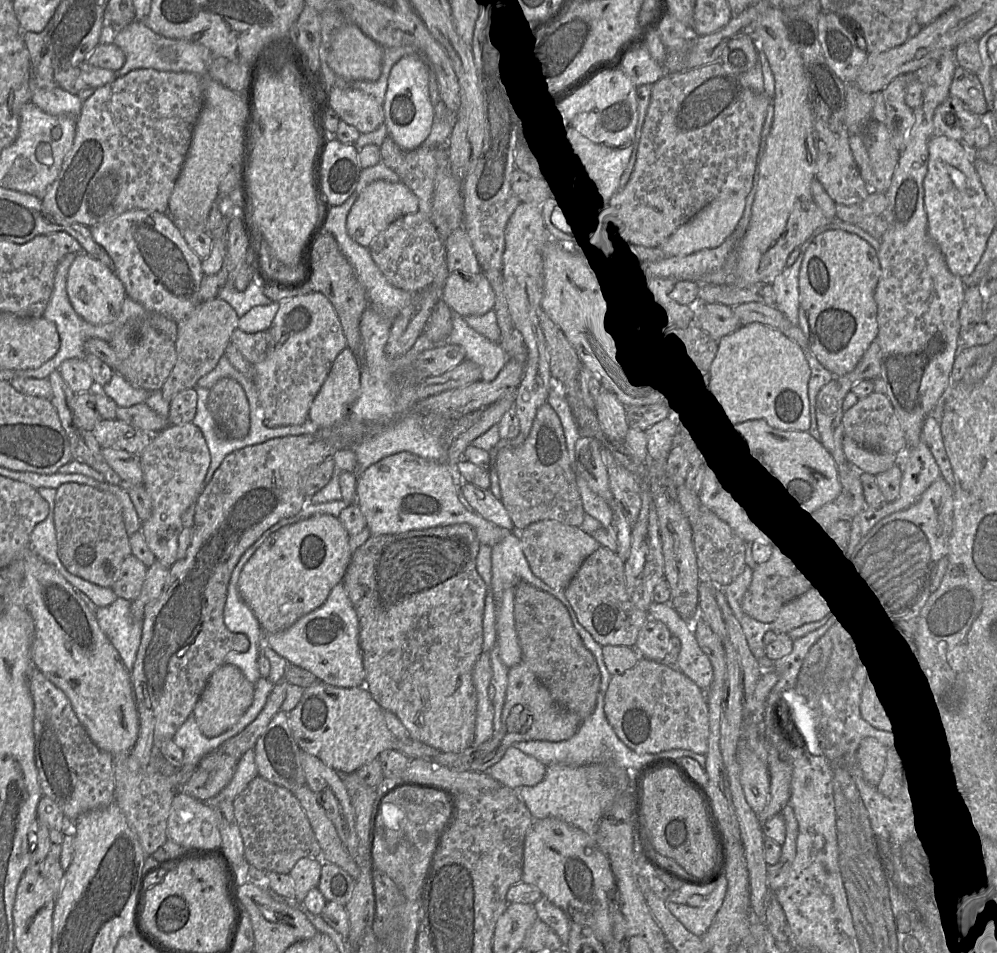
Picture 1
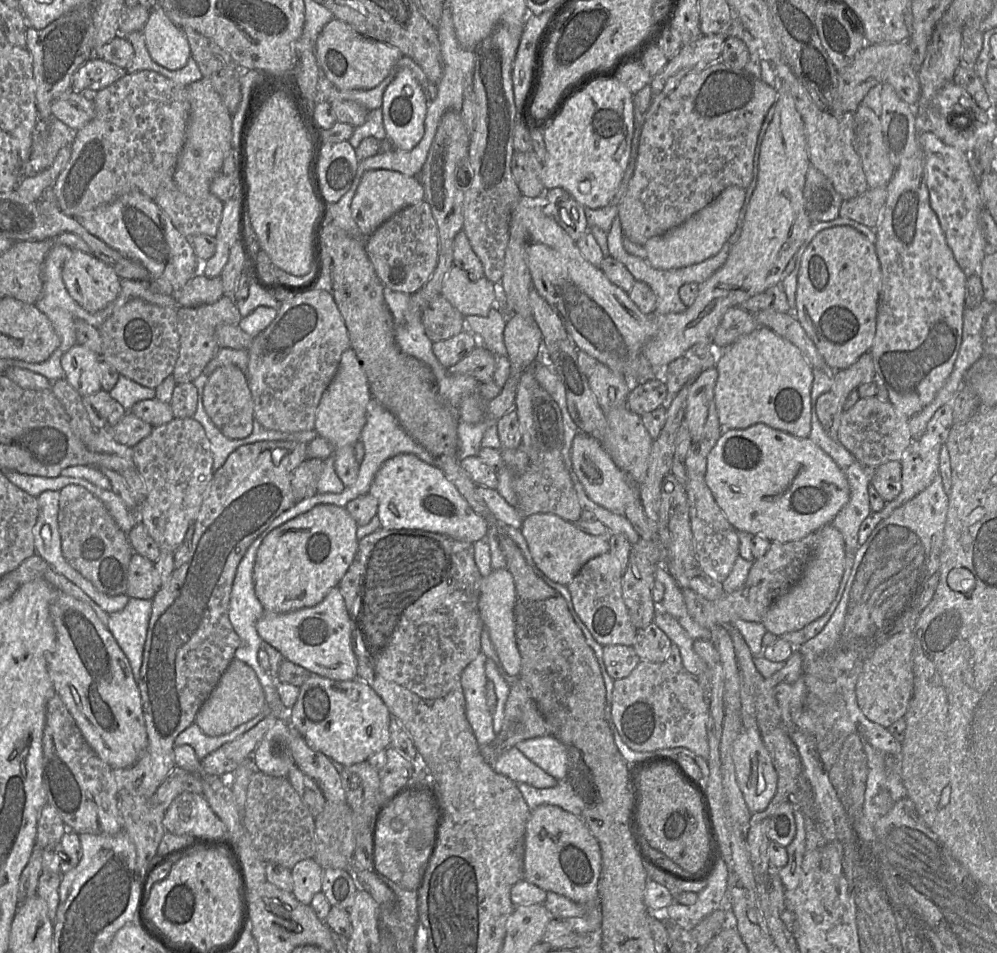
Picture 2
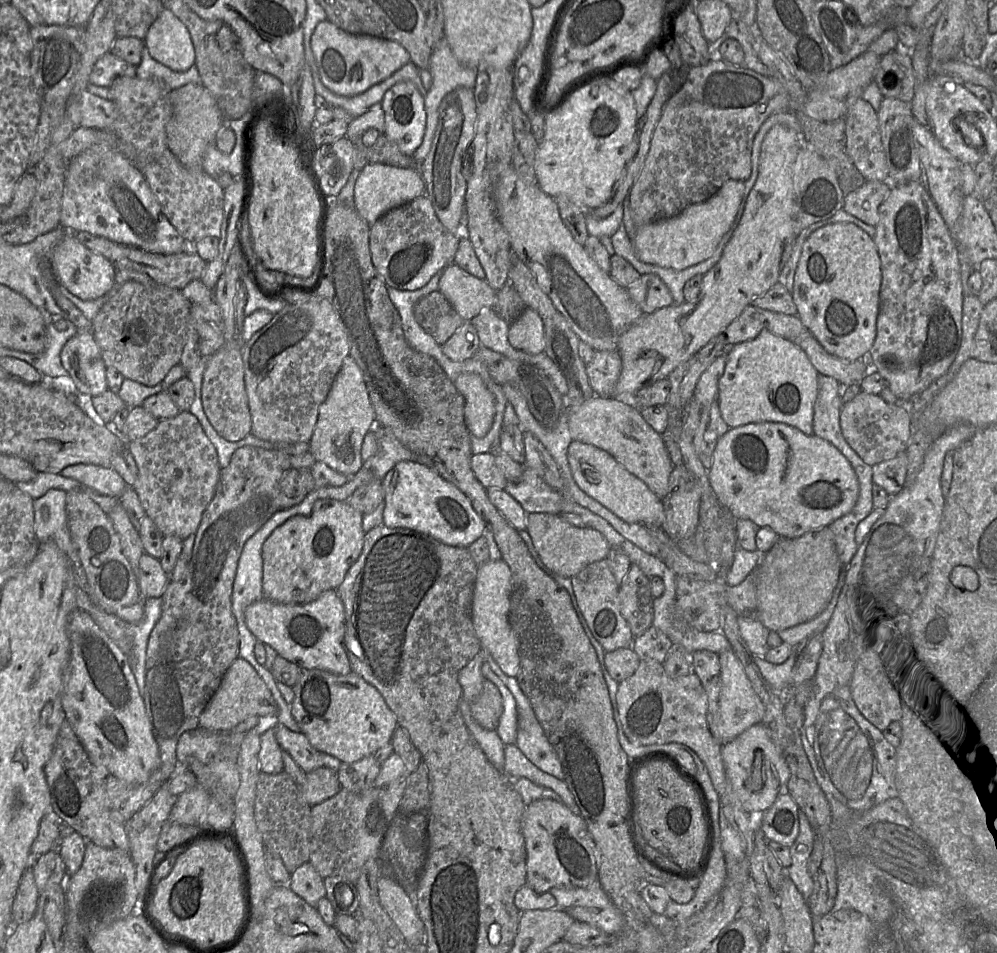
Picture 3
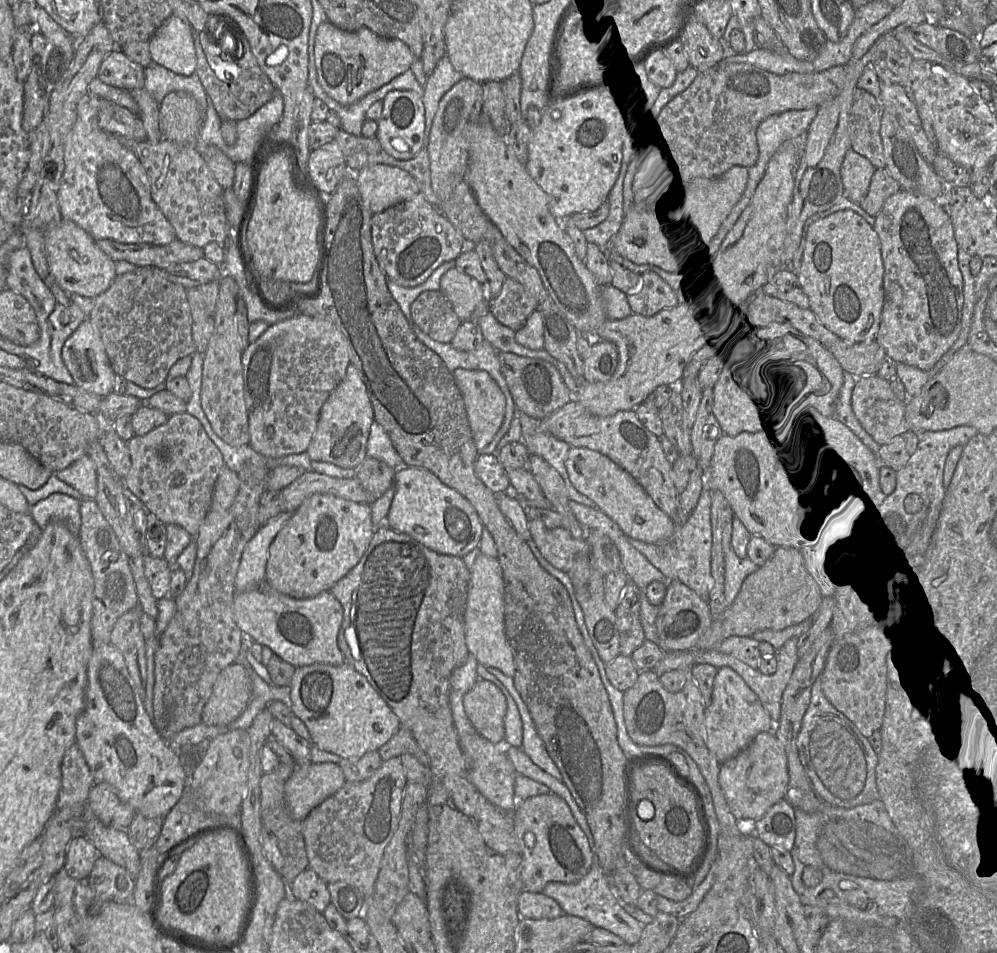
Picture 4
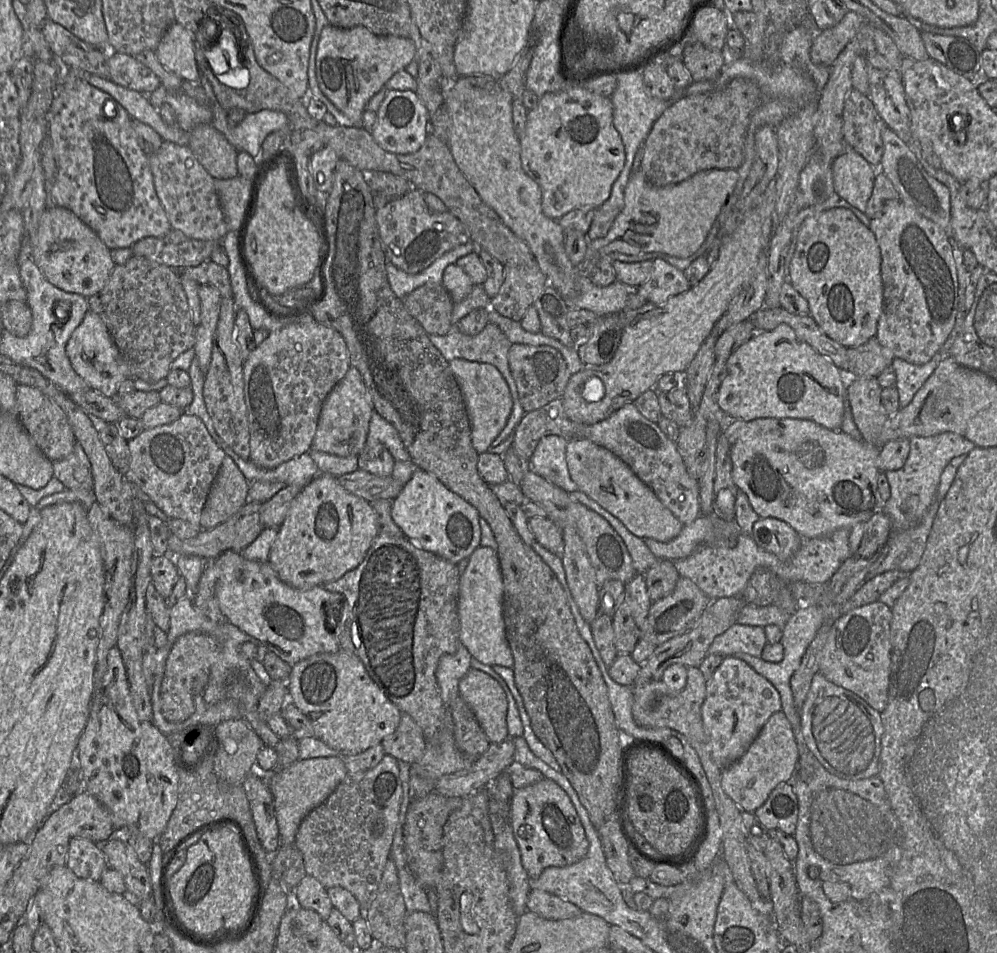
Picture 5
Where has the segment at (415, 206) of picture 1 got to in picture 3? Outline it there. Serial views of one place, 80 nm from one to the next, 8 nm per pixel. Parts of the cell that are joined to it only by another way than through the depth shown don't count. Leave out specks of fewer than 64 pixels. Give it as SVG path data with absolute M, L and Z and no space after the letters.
M369 163L360 172L354 187L354 206L369 225L389 210L425 194L425 183L417 167L396 167Z

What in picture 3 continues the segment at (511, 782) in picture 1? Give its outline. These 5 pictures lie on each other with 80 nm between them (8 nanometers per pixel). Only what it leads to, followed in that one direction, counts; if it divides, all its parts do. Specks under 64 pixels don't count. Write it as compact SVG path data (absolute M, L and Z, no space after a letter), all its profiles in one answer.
M515 744L504 745L504 756L504 773L507 776L512 779L524 777L537 785L553 790L573 814L581 816L579 807L564 780L557 779L537 768Z

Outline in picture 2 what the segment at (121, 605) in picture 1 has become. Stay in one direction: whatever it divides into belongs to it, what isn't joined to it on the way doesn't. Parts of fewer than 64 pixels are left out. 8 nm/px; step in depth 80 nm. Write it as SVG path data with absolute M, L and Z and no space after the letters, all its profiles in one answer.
M130 598L122 610L109 614L106 625L126 656L137 684L151 608L150 599Z

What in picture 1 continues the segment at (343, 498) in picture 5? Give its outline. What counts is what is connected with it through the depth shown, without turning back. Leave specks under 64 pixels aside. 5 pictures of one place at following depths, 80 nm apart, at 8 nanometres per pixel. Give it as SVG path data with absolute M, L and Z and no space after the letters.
M321 514L284 526L263 542L244 565L238 579L238 592L264 633L283 631L324 604L334 586L343 581L353 553L349 539L350 535L338 517Z

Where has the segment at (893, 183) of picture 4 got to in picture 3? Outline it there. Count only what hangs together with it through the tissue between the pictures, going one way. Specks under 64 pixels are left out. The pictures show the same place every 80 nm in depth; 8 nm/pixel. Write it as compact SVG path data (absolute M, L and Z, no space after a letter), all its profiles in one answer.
M866 181L858 189L845 194L843 209L862 222L876 227L879 208L892 185L889 181Z

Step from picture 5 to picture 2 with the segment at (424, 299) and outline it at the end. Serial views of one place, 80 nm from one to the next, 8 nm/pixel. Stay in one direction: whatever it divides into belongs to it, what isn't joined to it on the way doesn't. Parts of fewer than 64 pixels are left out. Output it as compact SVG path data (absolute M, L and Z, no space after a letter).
M441 294L423 311L422 323L433 343L447 340L465 328L464 317Z

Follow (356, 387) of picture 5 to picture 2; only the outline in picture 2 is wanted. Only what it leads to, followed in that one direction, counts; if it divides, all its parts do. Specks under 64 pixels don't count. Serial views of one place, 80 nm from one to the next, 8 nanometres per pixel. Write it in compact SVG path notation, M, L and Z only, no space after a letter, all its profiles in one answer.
M351 347L343 352L337 372L324 391L316 410L315 430L333 447L334 469L344 484L355 483L360 464L355 458L355 444L359 441L366 424L367 405L372 398L365 372Z

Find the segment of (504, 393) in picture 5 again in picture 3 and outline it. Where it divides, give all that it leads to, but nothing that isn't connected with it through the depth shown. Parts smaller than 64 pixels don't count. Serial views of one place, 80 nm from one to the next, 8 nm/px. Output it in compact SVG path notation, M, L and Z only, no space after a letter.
M460 374L454 384L465 400L464 420L468 430L478 438L484 437L494 421L493 395L477 374Z

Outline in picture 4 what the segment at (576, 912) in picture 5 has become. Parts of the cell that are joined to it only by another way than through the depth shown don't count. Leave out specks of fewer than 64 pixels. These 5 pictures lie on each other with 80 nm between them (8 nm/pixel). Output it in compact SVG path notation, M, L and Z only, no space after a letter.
M524 889L518 896L518 912L521 918L553 919L564 912L560 905L542 892Z

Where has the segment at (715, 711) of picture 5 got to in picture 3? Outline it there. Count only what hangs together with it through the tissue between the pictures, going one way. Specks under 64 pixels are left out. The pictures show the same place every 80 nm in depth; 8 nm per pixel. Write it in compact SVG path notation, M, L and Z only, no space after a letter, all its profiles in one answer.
M730 648L719 654L721 666L721 690L719 696L719 710L711 718L710 731L714 738L722 745L731 741L749 727L759 724L765 714L765 707L754 691L744 669Z

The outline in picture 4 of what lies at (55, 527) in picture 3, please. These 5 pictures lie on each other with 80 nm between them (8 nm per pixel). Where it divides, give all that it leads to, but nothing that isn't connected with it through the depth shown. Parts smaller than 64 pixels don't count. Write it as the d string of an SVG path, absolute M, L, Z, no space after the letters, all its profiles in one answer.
M53 493L31 507L30 514L41 529L53 520L64 522L74 534L79 534L81 501L68 494Z

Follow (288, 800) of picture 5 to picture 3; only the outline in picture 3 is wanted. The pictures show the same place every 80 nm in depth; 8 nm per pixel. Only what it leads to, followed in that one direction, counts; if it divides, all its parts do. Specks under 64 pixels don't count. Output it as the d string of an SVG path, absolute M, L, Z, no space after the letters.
M325 766L320 767L306 774L306 781L299 789L309 806L322 803L340 791L338 772Z

